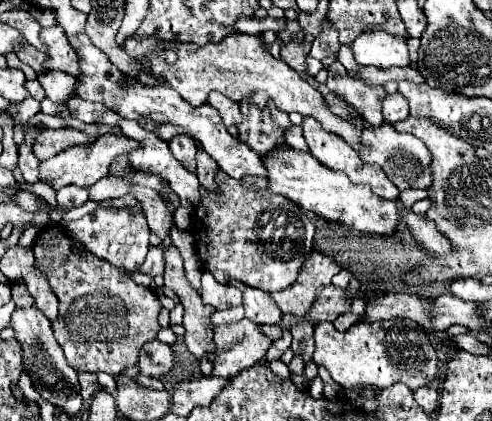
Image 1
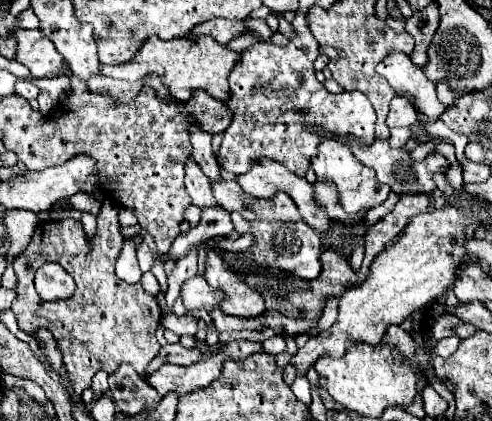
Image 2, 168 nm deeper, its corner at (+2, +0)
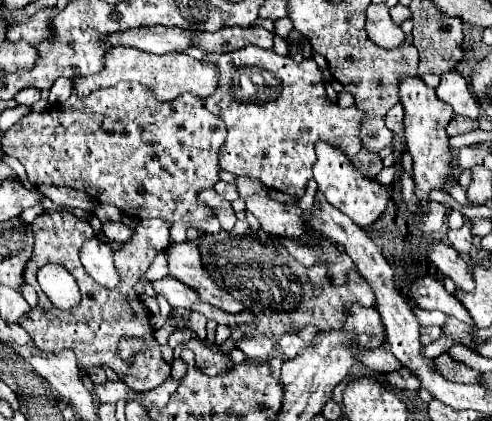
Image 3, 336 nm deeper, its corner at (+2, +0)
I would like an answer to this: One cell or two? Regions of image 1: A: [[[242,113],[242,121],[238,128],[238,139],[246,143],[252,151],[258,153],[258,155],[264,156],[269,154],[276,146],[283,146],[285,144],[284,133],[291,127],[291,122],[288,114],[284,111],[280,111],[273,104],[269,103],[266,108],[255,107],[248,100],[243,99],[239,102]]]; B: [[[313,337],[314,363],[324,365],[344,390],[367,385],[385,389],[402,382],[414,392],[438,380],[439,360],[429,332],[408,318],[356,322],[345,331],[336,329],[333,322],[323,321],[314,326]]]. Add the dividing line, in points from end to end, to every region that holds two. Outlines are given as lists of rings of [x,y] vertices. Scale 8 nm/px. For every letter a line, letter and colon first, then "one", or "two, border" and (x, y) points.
A: one
B: one

